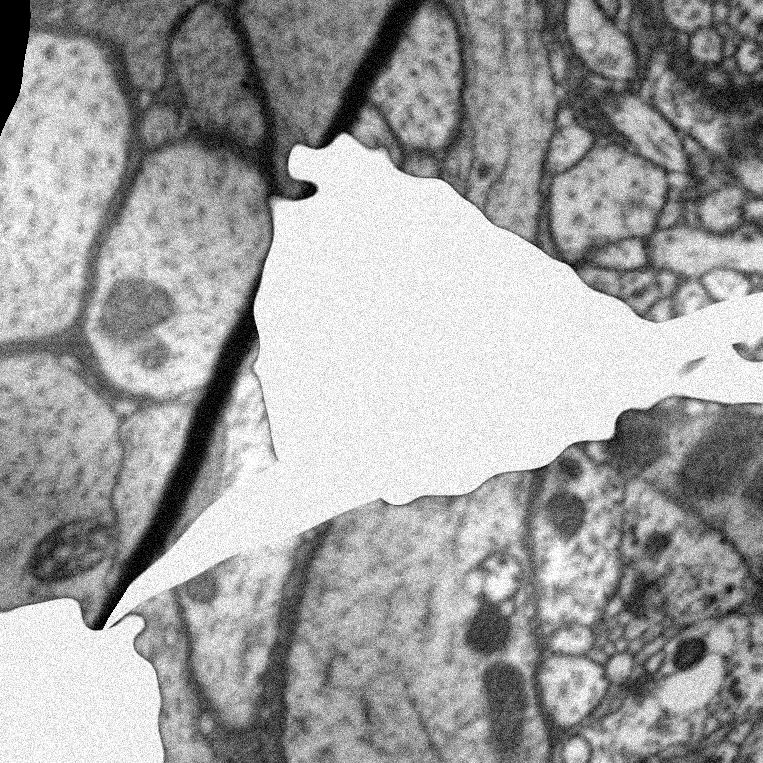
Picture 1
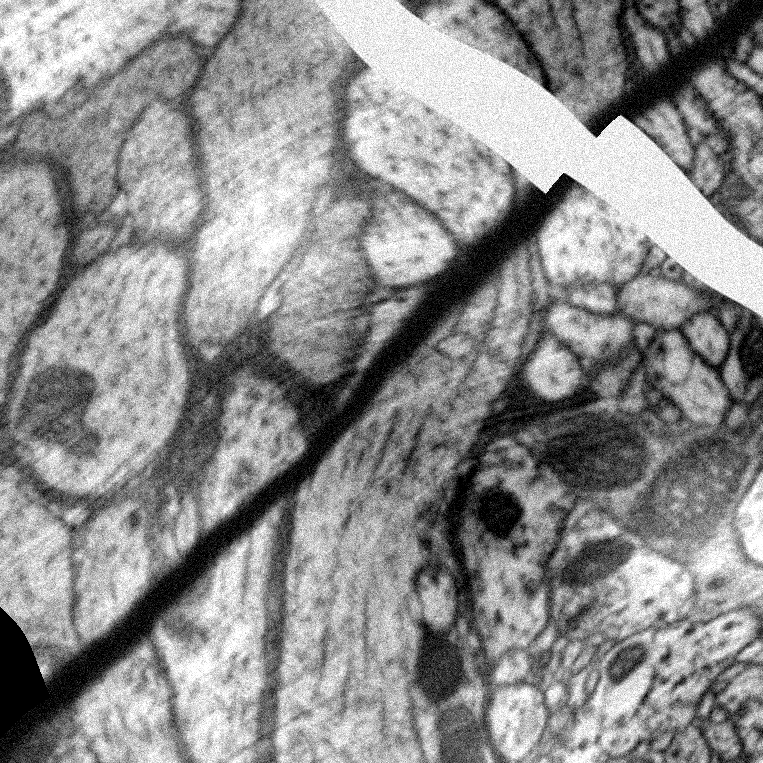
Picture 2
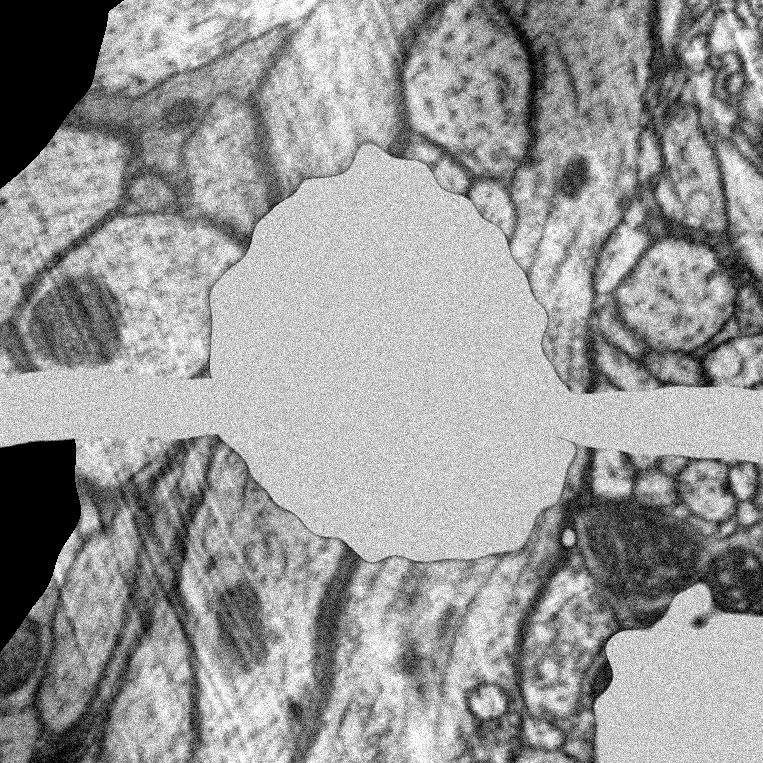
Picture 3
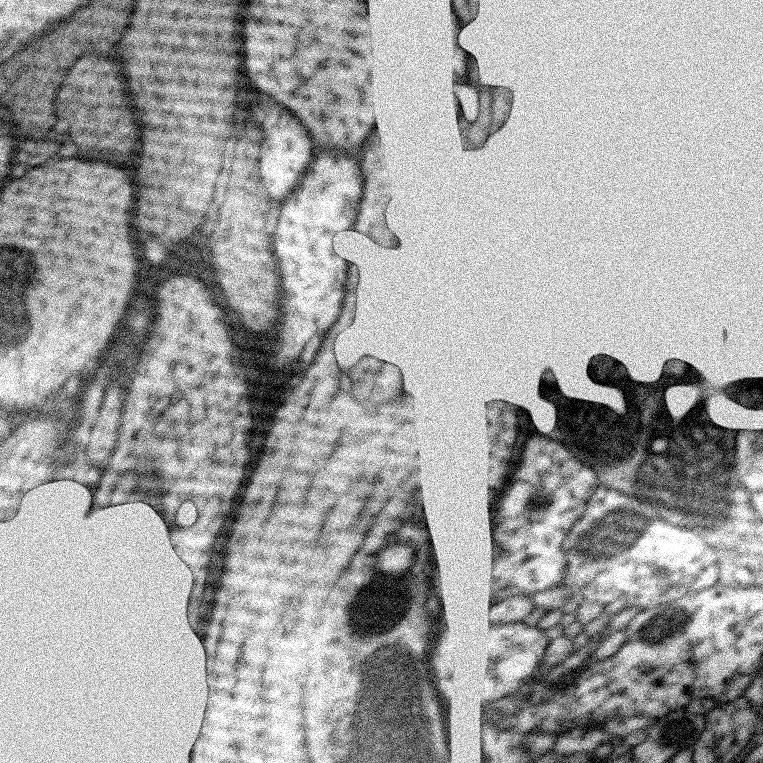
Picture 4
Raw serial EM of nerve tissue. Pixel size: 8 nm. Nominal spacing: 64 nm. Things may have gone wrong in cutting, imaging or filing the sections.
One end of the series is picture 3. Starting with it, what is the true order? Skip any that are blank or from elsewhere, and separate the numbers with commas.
3, 4, 2, 1

